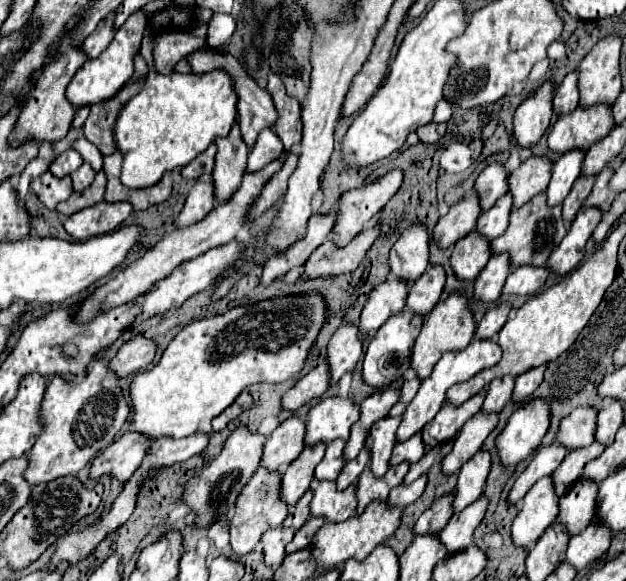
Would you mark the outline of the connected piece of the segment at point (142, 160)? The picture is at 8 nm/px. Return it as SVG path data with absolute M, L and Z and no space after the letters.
M147 23L140 53L150 68L149 76L143 90L123 106L115 122L115 142L125 156L121 182L127 188L147 188L157 184L167 170L189 164L197 154L207 150L215 138L229 134L231 126L237 122L237 92L231 74L223 68L205 74L157 74L154 39L155 33Z

